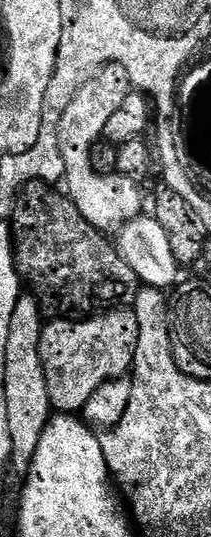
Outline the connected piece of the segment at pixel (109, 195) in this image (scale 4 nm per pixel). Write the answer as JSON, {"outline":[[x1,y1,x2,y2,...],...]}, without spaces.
{"outline":[[108,62,73,97,72,104,59,114,61,123,57,126,57,138,61,141,59,156,66,170,63,179,65,192,79,212,83,213,83,218,105,234,120,231,126,223,140,217,143,212,138,182,119,173,99,174,95,172,95,168,91,168,93,146,102,141,111,116,115,116,115,112,123,108,123,100,127,100,130,92,131,83,127,76,127,68,123,68,123,64]]}

